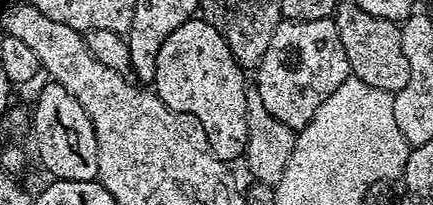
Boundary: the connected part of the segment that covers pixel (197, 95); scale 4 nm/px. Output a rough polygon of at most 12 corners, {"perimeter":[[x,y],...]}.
{"perimeter":[[206,20],[163,42],[153,84],[240,161],[246,73]]}

